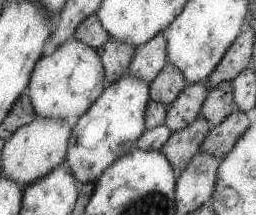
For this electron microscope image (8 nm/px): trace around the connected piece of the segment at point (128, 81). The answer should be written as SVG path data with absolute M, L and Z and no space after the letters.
M112 37L97 49L110 83L97 102L73 123L74 135L70 140L65 161L80 186L98 181L114 162L136 148L137 141L148 129L146 112L151 100L150 84L128 71L135 51L134 44Z

